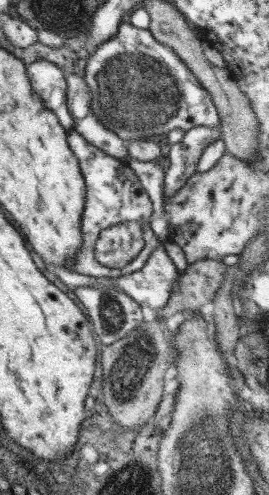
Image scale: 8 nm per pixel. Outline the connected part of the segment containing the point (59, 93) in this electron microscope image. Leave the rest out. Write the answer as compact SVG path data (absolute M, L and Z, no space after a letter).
M32 62L26 66L26 76L32 84L32 90L40 96L42 104L48 112L54 112L58 124L66 128L66 132L74 126L68 106L66 106L66 76L52 62Z

